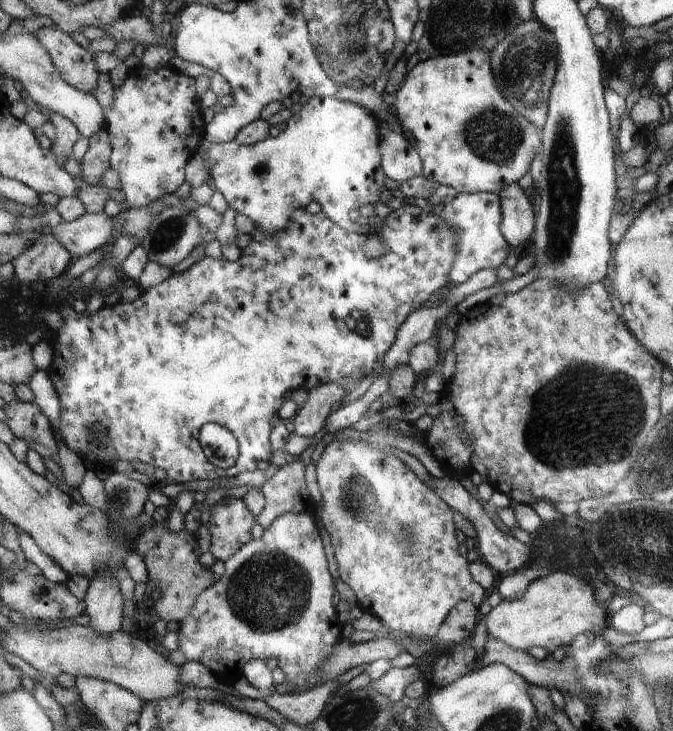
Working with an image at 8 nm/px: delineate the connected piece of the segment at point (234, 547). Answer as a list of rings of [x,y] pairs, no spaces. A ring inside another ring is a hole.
[[[230,498],[227,504],[221,502],[211,510],[208,526],[212,536],[211,551],[222,562],[226,562],[251,539],[250,530],[256,517],[243,499]]]

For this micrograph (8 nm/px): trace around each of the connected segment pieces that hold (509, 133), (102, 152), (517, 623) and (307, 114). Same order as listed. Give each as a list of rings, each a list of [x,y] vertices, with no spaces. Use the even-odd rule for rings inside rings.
[[[472,50],[472,52],[460,52],[460,54],[452,54],[452,56],[436,56],[436,58],[430,58],[430,60],[424,60],[422,64],[420,62],[416,65],[416,68],[406,73],[402,86],[398,88],[398,92],[394,95],[394,116],[398,120],[399,124],[409,131],[410,137],[416,140],[417,147],[419,148],[420,156],[423,159],[423,174],[428,180],[434,180],[438,184],[454,188],[456,192],[466,193],[479,193],[489,192],[500,194],[506,187],[510,187],[514,182],[518,182],[528,170],[530,170],[530,162],[534,158],[534,154],[538,152],[540,148],[540,136],[538,136],[538,130],[536,126],[532,126],[524,116],[520,116],[508,100],[504,100],[504,96],[500,94],[496,82],[494,82],[494,76],[492,76],[492,66],[490,66],[490,56],[482,50]]]
[[[106,128],[96,136],[92,136],[89,142],[89,151],[86,158],[80,162],[84,170],[84,179],[92,186],[104,184],[104,174],[112,167],[112,158],[115,150],[113,139]]]
[[[565,571],[551,572],[534,580],[520,600],[502,599],[486,614],[487,636],[490,638],[522,651],[542,646],[548,653],[553,653],[559,646],[568,649],[585,632],[600,635],[598,630],[604,622],[604,608],[592,598],[592,588],[588,596],[588,584]]]
[[[313,96],[301,106],[299,112],[287,120],[286,129],[275,138],[268,137],[258,144],[244,146],[236,139],[227,143],[212,143],[208,148],[208,166],[212,170],[212,184],[222,192],[229,208],[248,216],[264,232],[280,232],[288,226],[300,208],[306,209],[310,202],[318,202],[321,211],[340,228],[357,232],[358,226],[350,219],[350,212],[364,204],[390,202],[390,189],[386,188],[386,176],[382,167],[382,153],[379,151],[382,137],[379,135],[379,121],[359,104]]]

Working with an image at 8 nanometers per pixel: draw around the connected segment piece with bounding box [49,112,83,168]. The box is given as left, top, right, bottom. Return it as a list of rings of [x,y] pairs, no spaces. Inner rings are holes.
[[[54,112],[49,118],[55,125],[58,136],[56,144],[51,149],[56,152],[56,158],[60,160],[60,164],[66,168],[66,164],[68,164],[70,156],[74,154],[74,148],[76,148],[76,144],[83,137],[83,134],[73,120],[60,112]]]

